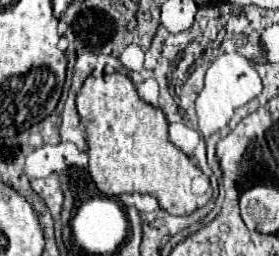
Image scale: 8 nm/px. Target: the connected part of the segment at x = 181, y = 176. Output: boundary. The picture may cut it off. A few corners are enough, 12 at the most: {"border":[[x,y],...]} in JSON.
{"border":[[88,76],[76,106],[102,194],[174,216],[212,198],[128,76]]}

